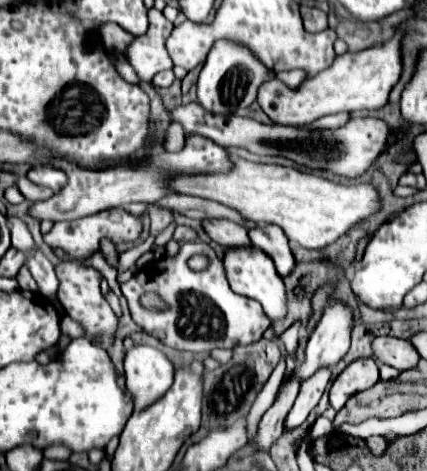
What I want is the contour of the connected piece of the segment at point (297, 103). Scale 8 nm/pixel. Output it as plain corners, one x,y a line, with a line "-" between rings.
392,36
386,44
336,56
330,68
318,72
314,78
308,78
298,88
288,88
278,78
266,82
258,92
258,104
272,122
294,126
306,126
322,116
338,112
378,110
388,104
390,88
398,82
400,72
400,36

